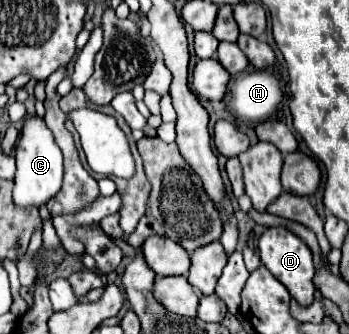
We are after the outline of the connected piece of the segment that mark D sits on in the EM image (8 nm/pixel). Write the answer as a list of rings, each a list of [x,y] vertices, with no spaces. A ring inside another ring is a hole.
[[[277,226],[277,228],[267,228],[261,234],[257,246],[259,246],[261,262],[267,266],[267,270],[289,290],[289,294],[301,306],[309,306],[313,302],[313,296],[315,296],[315,286],[313,286],[315,266],[313,266],[311,250],[307,248],[307,244],[299,236],[295,236],[293,232],[285,230],[283,226]]]

